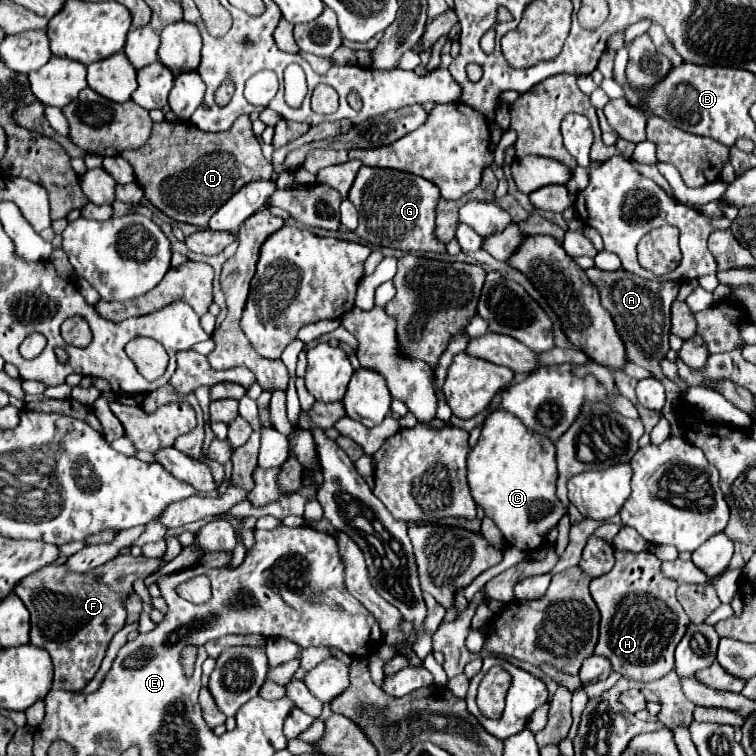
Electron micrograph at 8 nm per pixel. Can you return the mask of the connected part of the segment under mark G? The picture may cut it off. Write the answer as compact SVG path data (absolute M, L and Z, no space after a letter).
M367 165L359 169L347 195L359 211L359 227L355 233L367 243L401 251L445 253L445 243L435 237L435 205L439 197L437 187L423 177Z

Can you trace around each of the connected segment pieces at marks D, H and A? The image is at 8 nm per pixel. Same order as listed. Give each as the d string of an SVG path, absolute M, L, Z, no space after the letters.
M241 115L233 127L223 133L207 133L187 121L161 121L153 125L153 133L143 147L123 151L121 157L133 167L137 185L153 207L175 221L201 229L207 227L211 215L243 185L273 177L273 167L263 157L259 139L251 131L249 115Z
M651 551L615 553L615 567L591 581L589 591L601 613L597 655L609 657L613 671L637 681L655 681L673 667L673 649L685 635L689 617L681 609L675 591L677 583L661 573L661 561Z
M591 267L585 271L589 281L599 289L601 293L601 305L611 313L617 331L621 339L625 341L627 347L627 357L631 363L637 363L645 369L649 369L657 379L663 381L666 392L666 403L663 407L663 415L671 425L671 437L683 437L683 427L677 417L677 405L679 405L679 387L672 385L672 381L665 379L661 373L659 361L667 355L669 351L669 327L671 327L671 303L675 301L679 293L679 285L669 281L669 283L655 283L641 279L633 273L627 273L625 269L617 271L601 271L597 267Z

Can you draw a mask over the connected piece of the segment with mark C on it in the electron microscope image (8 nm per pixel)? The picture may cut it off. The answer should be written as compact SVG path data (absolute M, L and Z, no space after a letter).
M505 409L489 413L479 443L467 457L467 479L475 503L497 523L503 537L521 551L537 549L547 531L567 513L567 507L555 495L557 463L553 441L527 429Z

